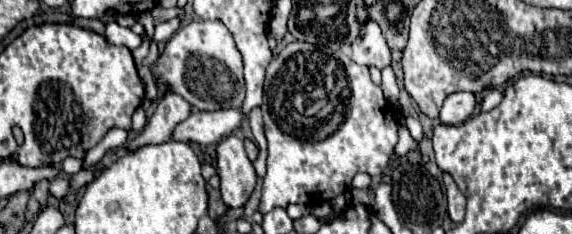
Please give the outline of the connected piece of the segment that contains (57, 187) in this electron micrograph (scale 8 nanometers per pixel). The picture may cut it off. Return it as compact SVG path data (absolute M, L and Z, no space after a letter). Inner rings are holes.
M56 178L54 184L50 184L50 194L54 194L56 198L64 198L68 192L70 192L68 178Z

